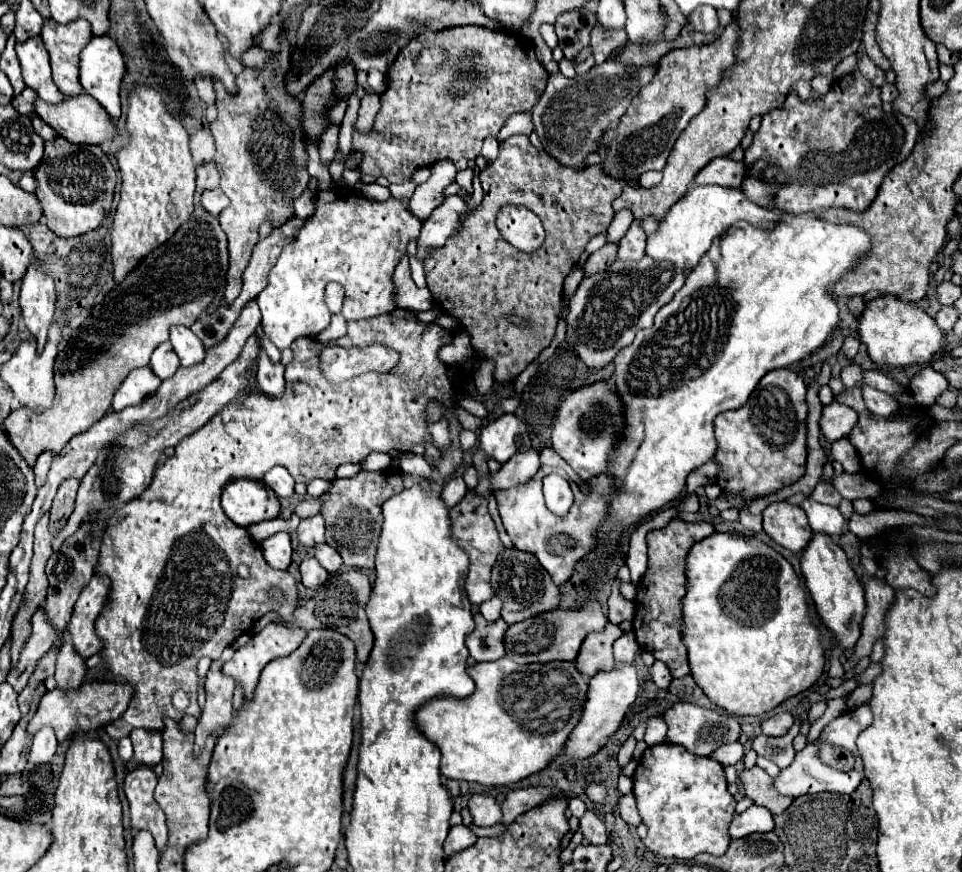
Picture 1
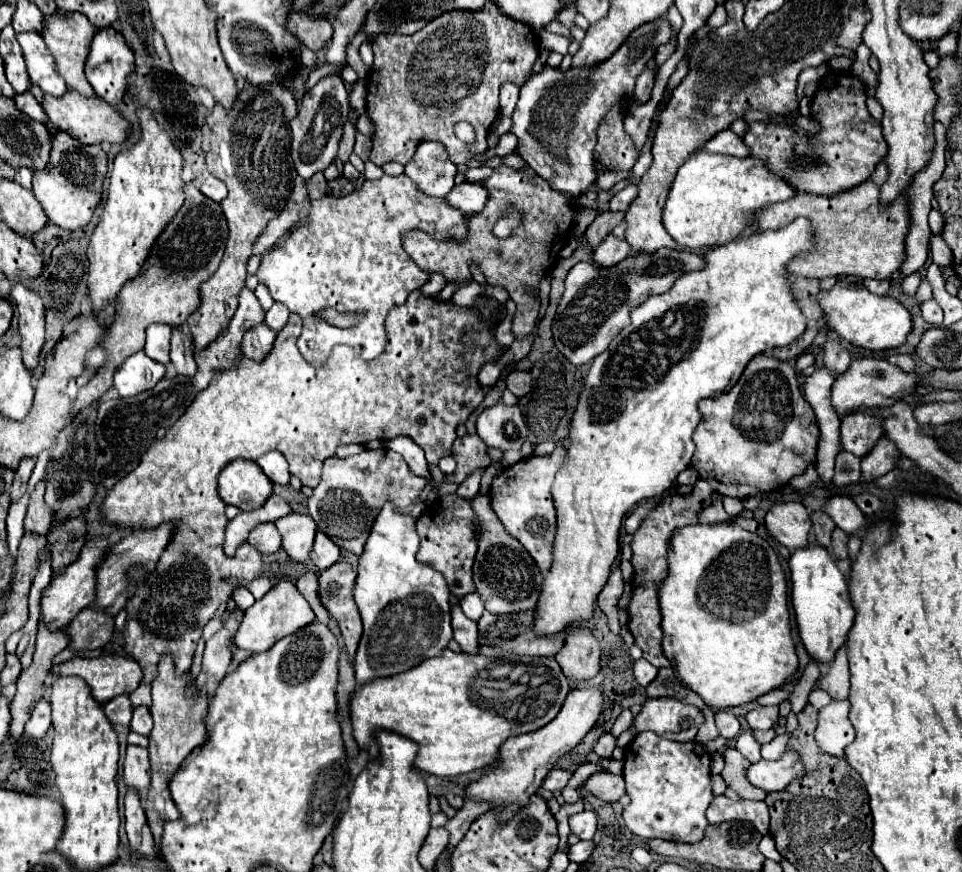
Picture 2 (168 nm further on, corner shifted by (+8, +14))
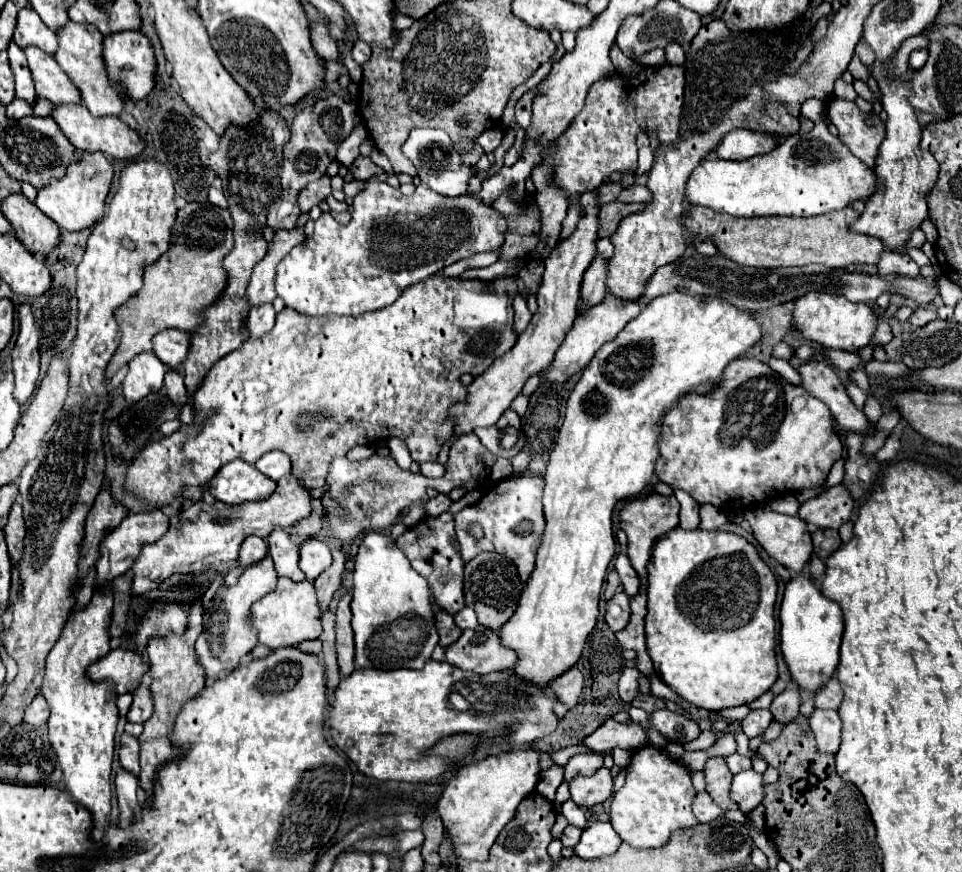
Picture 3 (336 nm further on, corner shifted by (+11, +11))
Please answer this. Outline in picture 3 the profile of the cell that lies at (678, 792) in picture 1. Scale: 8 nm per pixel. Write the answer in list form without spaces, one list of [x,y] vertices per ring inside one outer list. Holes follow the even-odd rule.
[[[647,744],[633,752],[627,768],[625,786],[611,802],[611,824],[627,844],[635,848],[657,848],[665,844],[675,830],[699,824],[691,810],[697,792],[691,782],[691,770],[685,768],[685,764],[671,758],[665,750],[661,752],[661,748]]]

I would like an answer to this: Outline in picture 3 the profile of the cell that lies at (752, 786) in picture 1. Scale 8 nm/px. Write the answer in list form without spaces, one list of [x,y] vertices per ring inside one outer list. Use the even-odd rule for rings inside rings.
[[[717,756],[717,758],[707,760],[707,764],[705,764],[705,780],[707,780],[707,792],[711,794],[711,798],[717,804],[721,804],[723,810],[737,808],[737,804],[729,796],[733,774],[729,772],[729,768],[725,764],[725,758]]]

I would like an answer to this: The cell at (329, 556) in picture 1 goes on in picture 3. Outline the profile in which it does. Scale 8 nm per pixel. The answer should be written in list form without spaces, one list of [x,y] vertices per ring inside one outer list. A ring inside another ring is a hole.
[[[313,538],[303,542],[301,546],[301,562],[299,568],[305,572],[307,580],[315,580],[323,570],[327,570],[331,566],[331,550],[325,542]]]

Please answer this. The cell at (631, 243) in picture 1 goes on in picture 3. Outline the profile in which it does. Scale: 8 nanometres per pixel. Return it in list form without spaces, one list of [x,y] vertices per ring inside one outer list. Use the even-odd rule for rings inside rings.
[[[597,252],[597,256],[593,258],[591,266],[587,268],[587,272],[583,274],[583,282],[581,282],[581,300],[589,306],[599,304],[605,294],[607,294],[607,260],[601,256],[601,252]]]

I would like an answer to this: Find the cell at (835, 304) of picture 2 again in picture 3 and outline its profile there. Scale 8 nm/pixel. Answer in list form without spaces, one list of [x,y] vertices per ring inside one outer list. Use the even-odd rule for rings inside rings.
[[[805,294],[795,300],[793,318],[797,330],[807,338],[825,348],[857,352],[871,344],[871,338],[877,332],[879,316],[867,304],[855,304],[845,300],[845,296],[831,296],[831,294]]]

